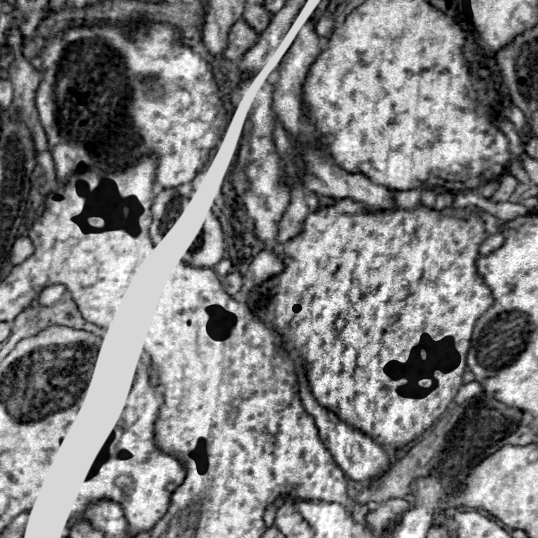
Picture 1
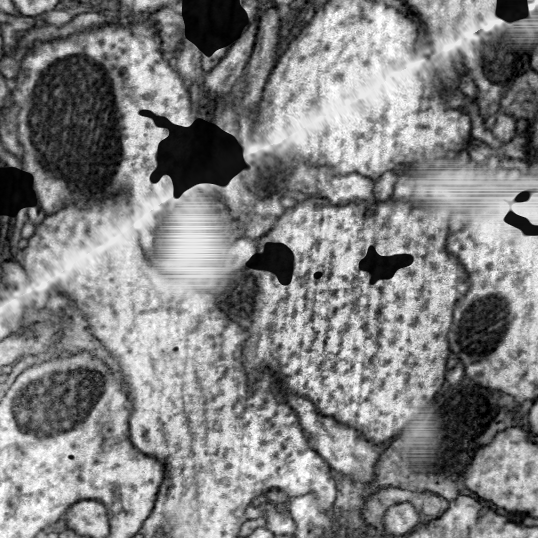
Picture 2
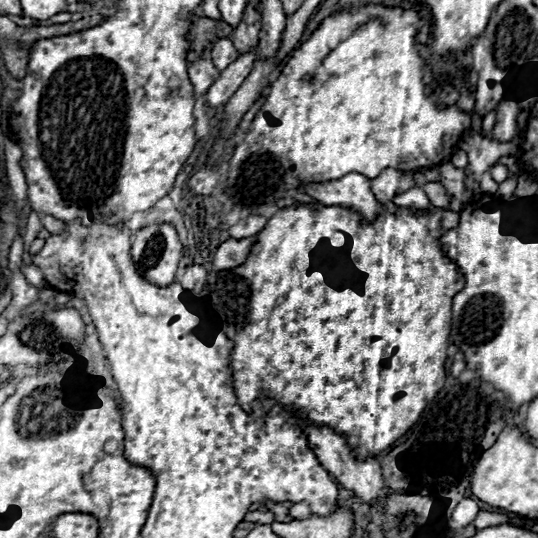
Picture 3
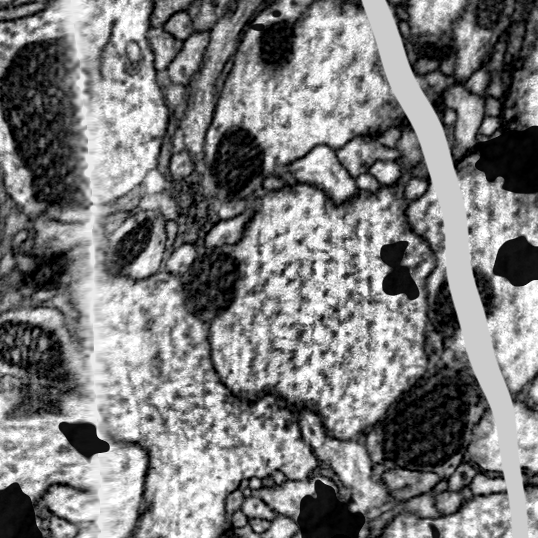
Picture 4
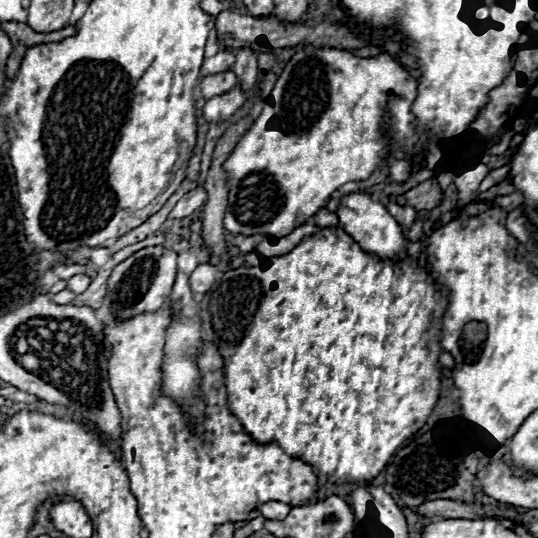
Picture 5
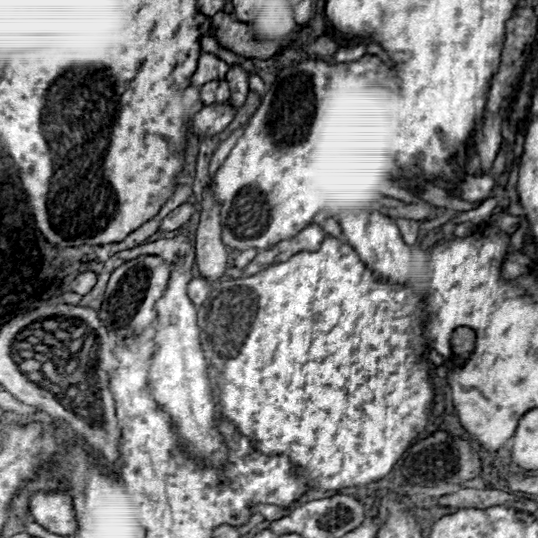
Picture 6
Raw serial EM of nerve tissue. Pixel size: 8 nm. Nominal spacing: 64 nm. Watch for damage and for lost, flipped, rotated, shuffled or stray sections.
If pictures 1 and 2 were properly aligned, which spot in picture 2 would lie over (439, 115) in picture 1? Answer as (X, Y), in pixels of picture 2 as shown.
(405, 99)

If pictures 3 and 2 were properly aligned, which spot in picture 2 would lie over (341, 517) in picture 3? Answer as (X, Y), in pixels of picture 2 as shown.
(342, 514)

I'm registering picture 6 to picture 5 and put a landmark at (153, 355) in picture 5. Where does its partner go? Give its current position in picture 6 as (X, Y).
(150, 361)

